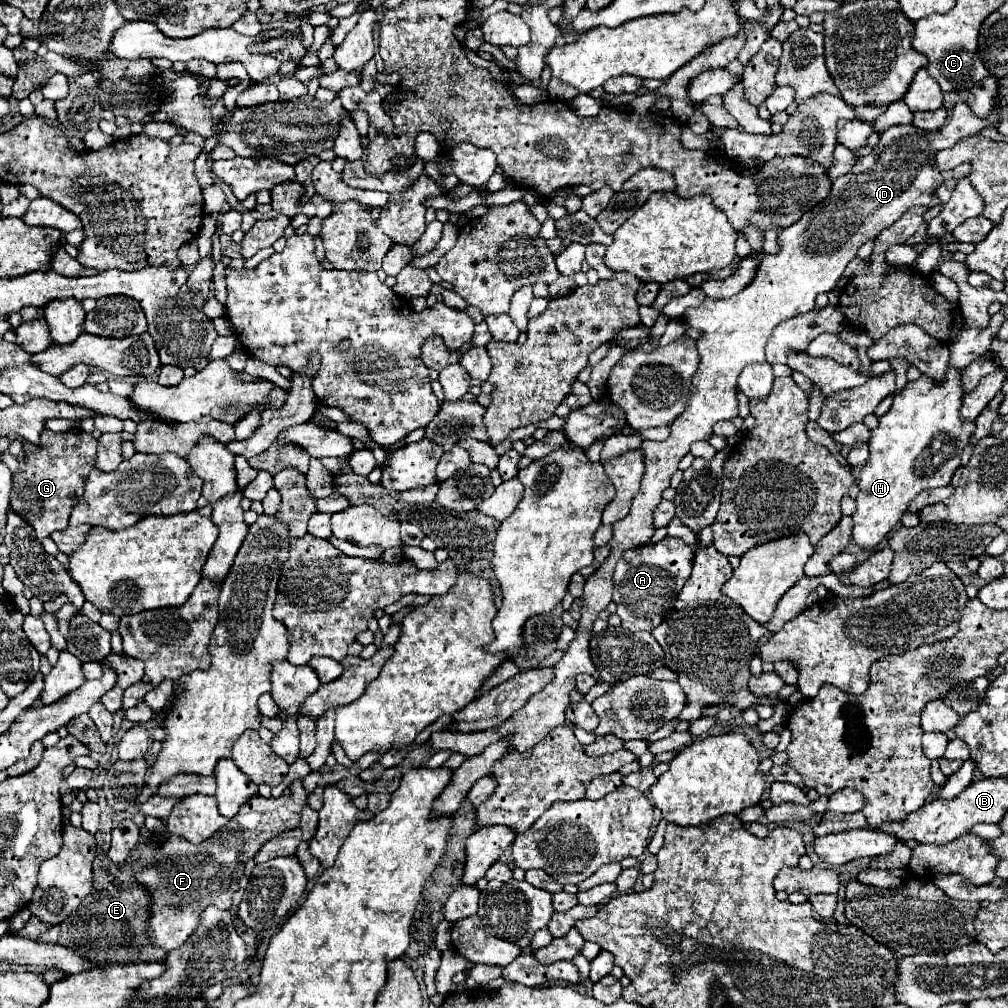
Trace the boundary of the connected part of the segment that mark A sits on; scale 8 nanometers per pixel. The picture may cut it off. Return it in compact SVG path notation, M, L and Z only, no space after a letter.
M664 537L662 541L658 541L654 545L644 545L644 547L626 551L624 559L618 561L616 573L614 573L614 603L618 605L616 613L622 619L622 627L632 633L634 631L652 631L654 627L658 627L664 621L666 613L672 609L686 579L690 577L690 569L692 569L692 549L688 543L684 543L678 537Z

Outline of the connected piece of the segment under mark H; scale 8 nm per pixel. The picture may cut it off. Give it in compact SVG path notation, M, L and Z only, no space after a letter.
M948 367L948 375L942 383L922 375L916 381L908 381L906 387L898 393L894 393L894 403L888 413L880 417L880 423L876 429L872 429L870 435L870 457L866 465L860 471L858 477L858 499L856 499L856 515L852 517L854 521L854 531L852 539L864 547L864 549L874 549L902 519L908 503L924 489L934 489L934 487L944 487L950 483L954 471L960 467L960 455L962 449L968 445L976 425L974 421L966 421L960 417L960 407L962 407L962 383L960 383L962 369Z

